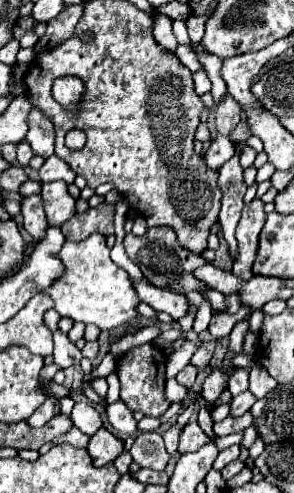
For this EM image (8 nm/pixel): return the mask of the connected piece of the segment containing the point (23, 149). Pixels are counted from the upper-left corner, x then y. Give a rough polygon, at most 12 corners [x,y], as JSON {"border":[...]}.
{"border":[[26,140],[17,144],[17,160],[27,166],[33,151]]}

